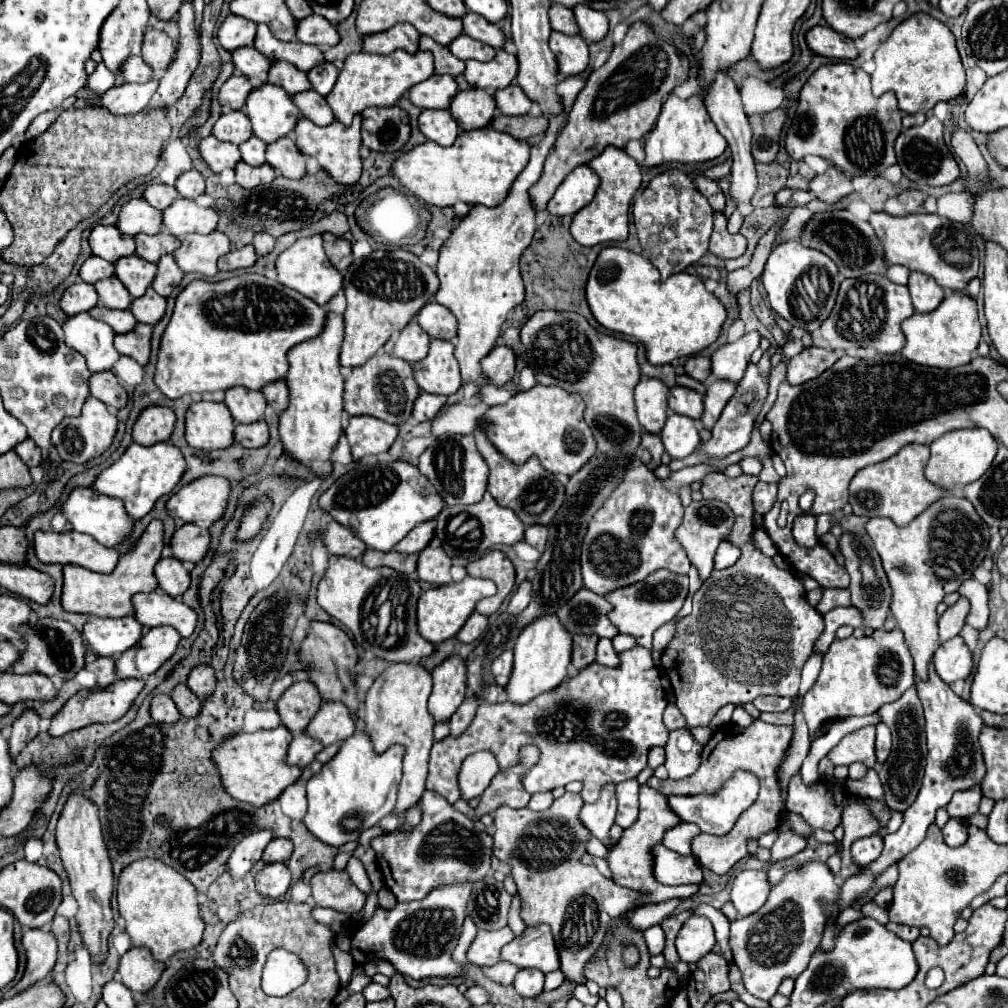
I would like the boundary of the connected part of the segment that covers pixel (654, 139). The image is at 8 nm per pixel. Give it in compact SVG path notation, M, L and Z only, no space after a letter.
M691 95L689 99L679 99L679 97L669 97L659 113L659 119L645 141L645 165L661 165L661 163L697 163L697 161L709 161L719 157L727 147L727 141L723 135L719 135L715 123L705 111L703 99L699 95Z

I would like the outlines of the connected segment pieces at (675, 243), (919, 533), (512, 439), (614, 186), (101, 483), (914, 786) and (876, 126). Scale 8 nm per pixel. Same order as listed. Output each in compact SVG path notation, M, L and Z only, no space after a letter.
M669 169L655 175L649 185L637 193L633 203L633 223L643 253L663 277L669 277L685 271L685 267L697 263L705 255L713 231L713 211L689 175L679 169Z
M945 495L905 527L895 525L887 517L869 519L865 527L891 583L891 613L905 633L915 659L915 677L927 679L927 665L939 643L935 607L947 593L957 591L983 561L989 545L989 527L981 523L981 517L965 497L953 495Z
M535 385L529 391L513 395L503 405L489 407L477 425L509 461L525 463L535 455L549 473L573 475L597 451L595 437L583 419L583 411L585 403L579 395L567 393L561 387Z
M605 147L605 151L601 155L597 155L595 159L591 159L591 163L587 163L587 167L591 167L599 175L599 187L597 187L595 199L573 215L571 235L575 237L577 243L581 243L585 247L605 243L605 241L627 239L627 235L629 235L629 203L641 185L639 165L635 163L635 159L631 159L627 155L625 149Z
M167 441L155 443L151 447L143 447L139 443L131 443L127 447L127 451L113 465L103 469L95 477L93 489L97 493L121 499L125 503L125 509L127 509L129 517L131 519L141 519L153 509L155 501L161 495L167 495L177 485L177 481L181 479L183 471L185 471L185 459L183 459L181 451L175 445L171 445Z
M915 685L911 691L907 691L901 699L895 703L889 703L887 707L881 707L875 711L893 733L893 749L889 759L879 767L879 779L885 787L885 801L891 811L905 811L917 797L921 781L923 781L923 767L925 767L925 719L923 719L923 707L915 693Z
M829 63L819 67L803 85L799 105L791 123L785 149L793 159L819 155L829 159L847 177L883 175L895 163L893 141L901 131L901 111L895 93L873 97L871 77L851 63Z

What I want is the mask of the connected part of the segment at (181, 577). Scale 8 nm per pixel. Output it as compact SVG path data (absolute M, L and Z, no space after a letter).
M173 557L159 559L159 563L155 565L155 577L159 587L171 597L183 595L189 587L189 571L183 567L179 559Z

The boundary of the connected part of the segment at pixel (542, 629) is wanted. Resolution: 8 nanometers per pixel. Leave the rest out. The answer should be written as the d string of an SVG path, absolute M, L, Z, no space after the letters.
M545 615L527 625L519 635L513 651L515 651L513 671L509 683L503 689L509 703L517 705L529 703L537 695L555 689L559 683L563 683L563 679L567 679L567 669L571 663L571 635L555 615Z

